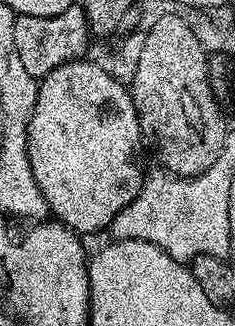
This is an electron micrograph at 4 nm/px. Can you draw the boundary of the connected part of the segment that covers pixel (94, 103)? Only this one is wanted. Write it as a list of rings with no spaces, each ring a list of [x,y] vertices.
[[[86,61],[66,62],[39,79],[34,112],[28,125],[30,168],[51,217],[80,236],[107,231],[114,216],[118,216],[118,212],[138,196],[146,177],[145,171],[140,171],[136,163],[136,149],[142,146],[140,116],[134,108],[129,87],[107,74],[99,61]]]

